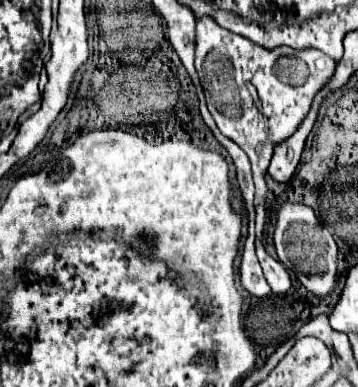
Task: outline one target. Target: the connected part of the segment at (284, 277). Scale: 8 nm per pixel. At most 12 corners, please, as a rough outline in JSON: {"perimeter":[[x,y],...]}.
{"perimeter":[[197,19],[195,67],[219,131],[251,159],[256,255],[291,289],[261,243],[275,145],[299,129],[335,61],[269,51]]}

